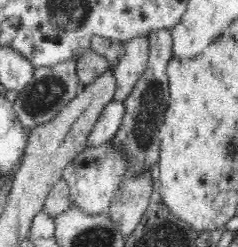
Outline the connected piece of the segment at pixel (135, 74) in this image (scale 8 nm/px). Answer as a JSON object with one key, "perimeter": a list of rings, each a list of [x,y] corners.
{"perimeter":[[[141,34],[122,43],[121,56],[111,66],[115,100],[125,101],[143,74],[148,63],[149,41],[149,34]]]}

